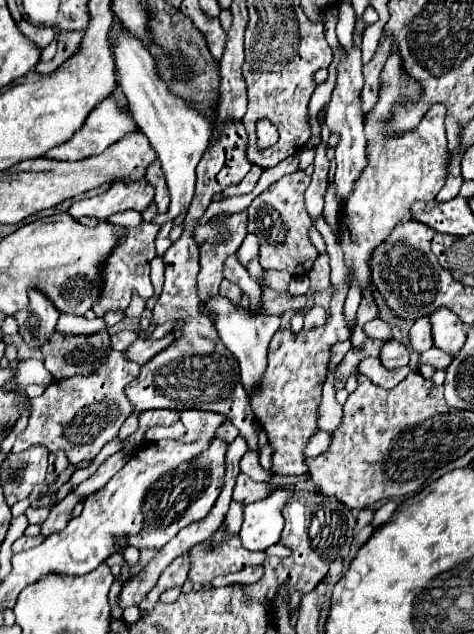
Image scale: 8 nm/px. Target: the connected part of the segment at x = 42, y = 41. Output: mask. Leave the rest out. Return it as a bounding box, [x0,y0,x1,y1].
[18,20,54,50]

